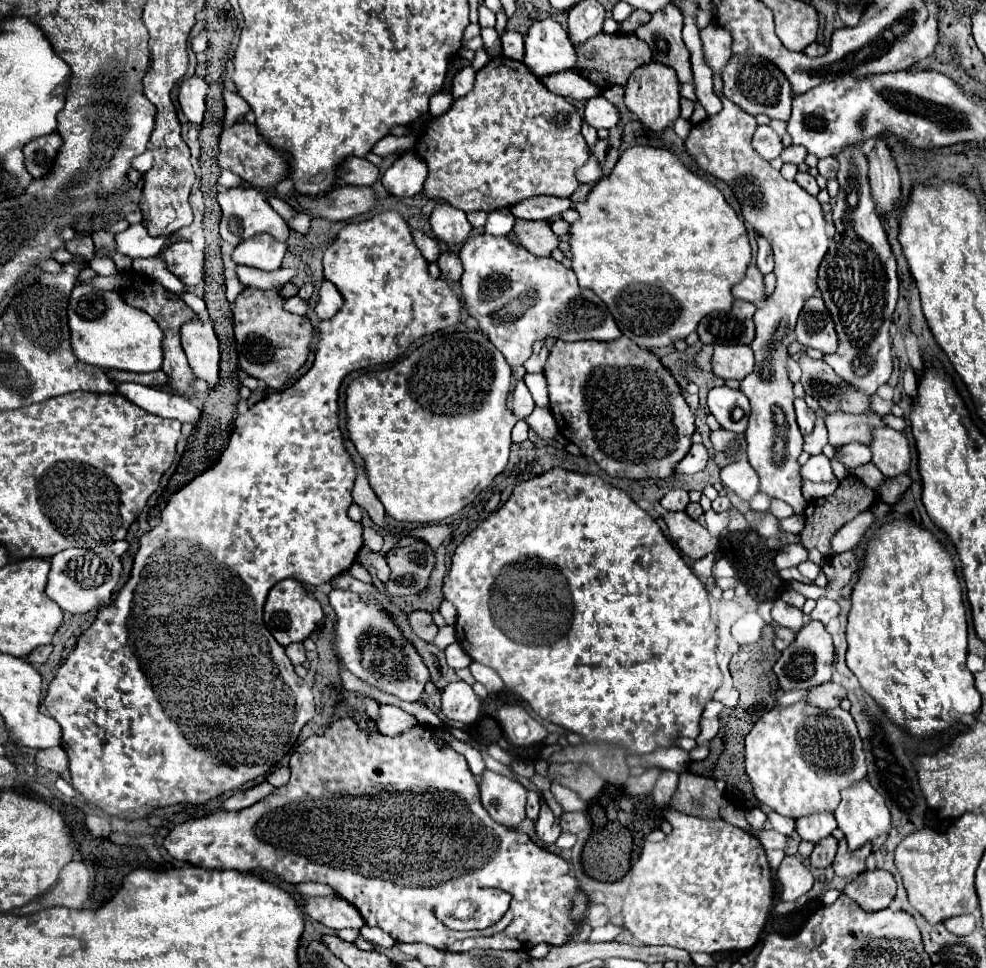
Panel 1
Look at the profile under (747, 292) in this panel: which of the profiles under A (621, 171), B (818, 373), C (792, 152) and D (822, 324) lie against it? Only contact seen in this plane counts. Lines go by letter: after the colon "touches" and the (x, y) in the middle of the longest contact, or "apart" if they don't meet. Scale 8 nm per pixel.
A: touches (738, 281)
B: apart
C: apart
D: apart

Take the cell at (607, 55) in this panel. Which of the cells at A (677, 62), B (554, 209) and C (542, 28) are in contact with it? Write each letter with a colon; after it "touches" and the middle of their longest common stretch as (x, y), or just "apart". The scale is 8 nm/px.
A: touches (645, 43)
B: apart
C: touches (576, 55)

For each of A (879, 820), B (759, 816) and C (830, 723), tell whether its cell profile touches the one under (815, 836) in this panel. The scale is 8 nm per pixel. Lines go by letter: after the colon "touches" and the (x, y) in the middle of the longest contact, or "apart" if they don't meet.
A: touches (835, 820)
B: apart
C: touches (814, 814)

